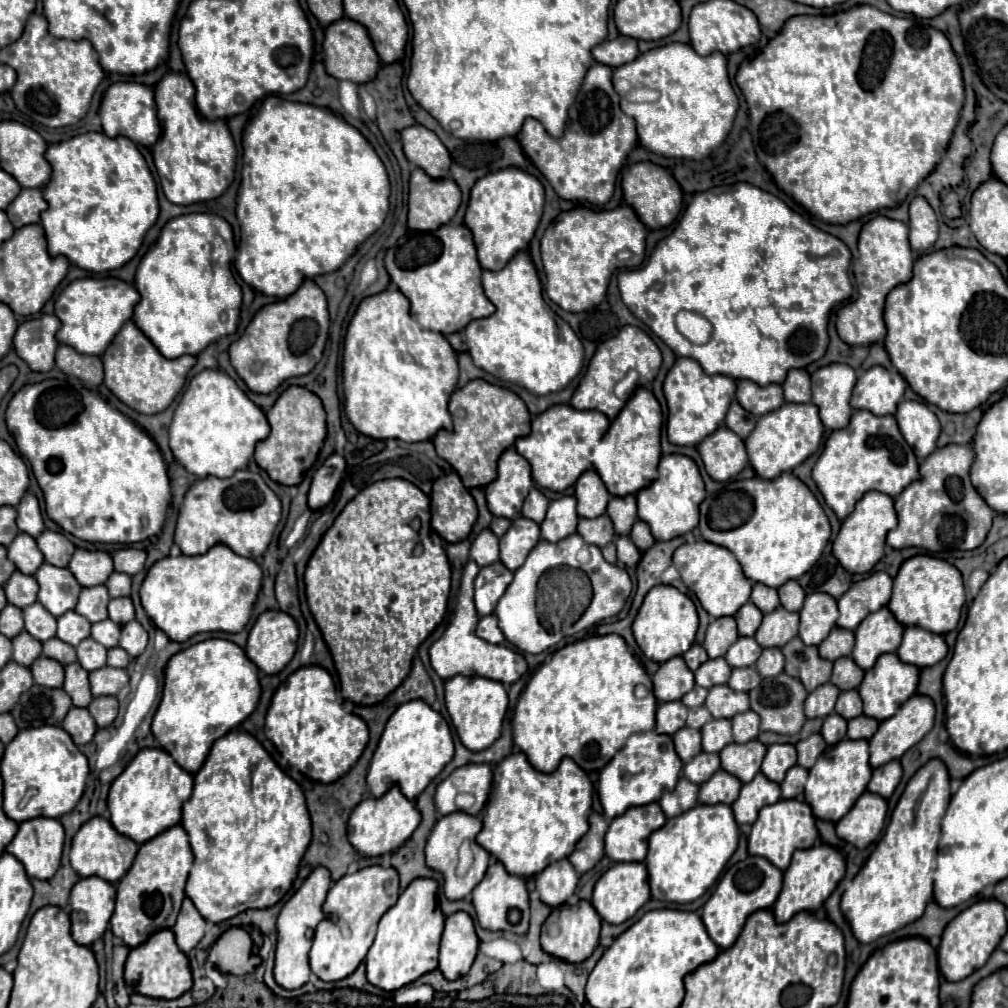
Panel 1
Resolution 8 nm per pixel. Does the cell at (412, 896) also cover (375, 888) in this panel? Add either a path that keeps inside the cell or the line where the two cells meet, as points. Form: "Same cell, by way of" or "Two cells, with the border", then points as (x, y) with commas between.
Two cells, with the border (364, 962), (374, 943), (380, 918), (386, 913), (388, 908), (394, 906), (398, 901), (402, 890)

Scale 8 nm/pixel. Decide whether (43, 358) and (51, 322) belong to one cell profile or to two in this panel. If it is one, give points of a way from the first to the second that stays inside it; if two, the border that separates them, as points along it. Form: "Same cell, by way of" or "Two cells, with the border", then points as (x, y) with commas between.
Same cell, by way of (43, 333)

